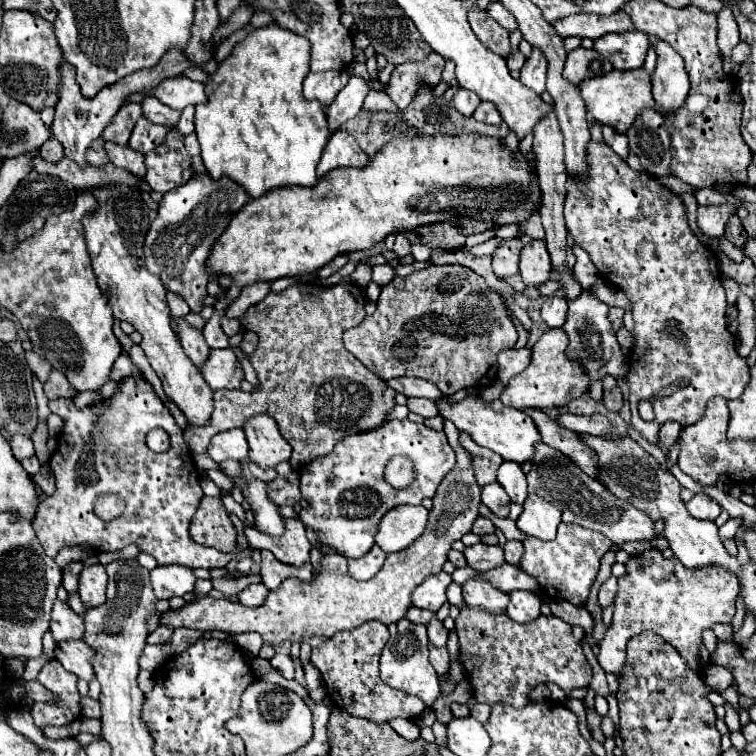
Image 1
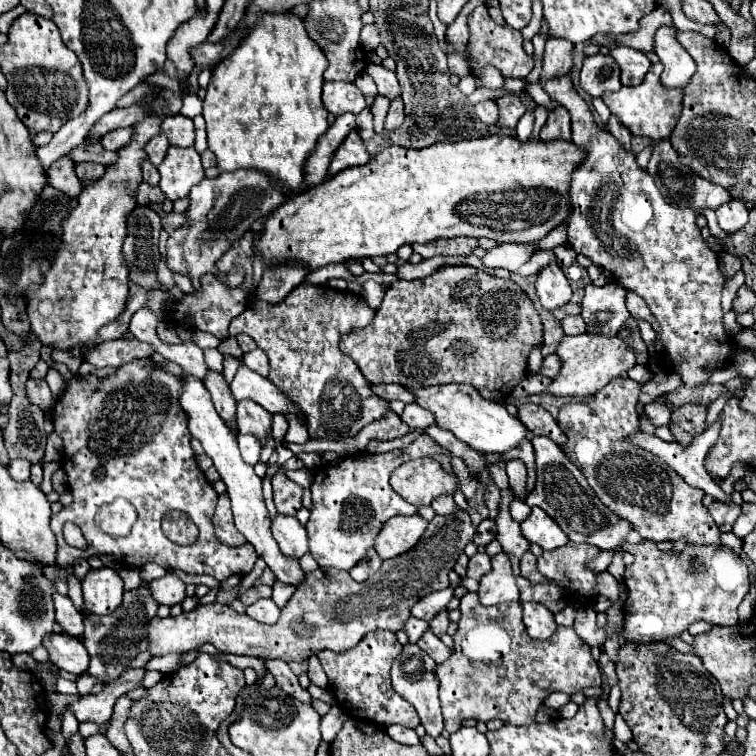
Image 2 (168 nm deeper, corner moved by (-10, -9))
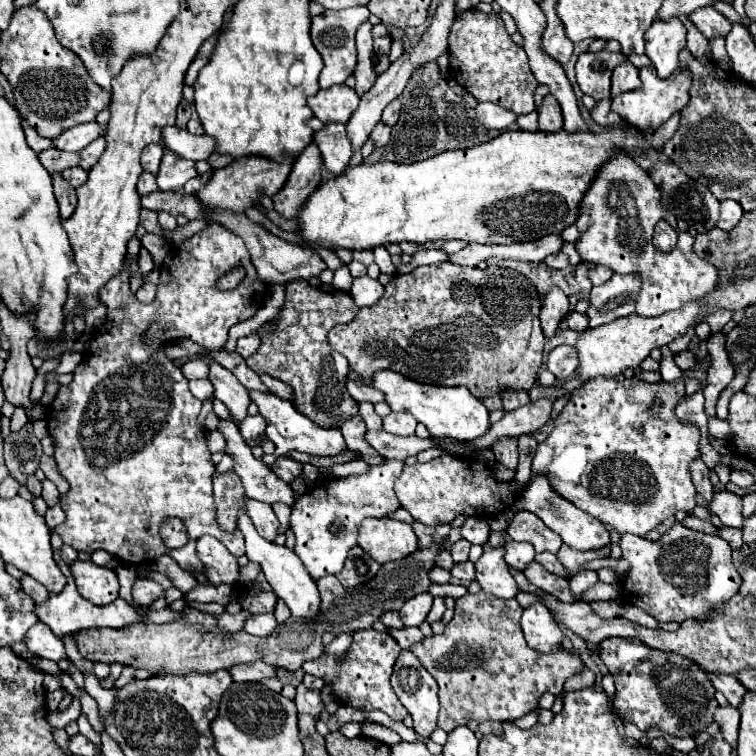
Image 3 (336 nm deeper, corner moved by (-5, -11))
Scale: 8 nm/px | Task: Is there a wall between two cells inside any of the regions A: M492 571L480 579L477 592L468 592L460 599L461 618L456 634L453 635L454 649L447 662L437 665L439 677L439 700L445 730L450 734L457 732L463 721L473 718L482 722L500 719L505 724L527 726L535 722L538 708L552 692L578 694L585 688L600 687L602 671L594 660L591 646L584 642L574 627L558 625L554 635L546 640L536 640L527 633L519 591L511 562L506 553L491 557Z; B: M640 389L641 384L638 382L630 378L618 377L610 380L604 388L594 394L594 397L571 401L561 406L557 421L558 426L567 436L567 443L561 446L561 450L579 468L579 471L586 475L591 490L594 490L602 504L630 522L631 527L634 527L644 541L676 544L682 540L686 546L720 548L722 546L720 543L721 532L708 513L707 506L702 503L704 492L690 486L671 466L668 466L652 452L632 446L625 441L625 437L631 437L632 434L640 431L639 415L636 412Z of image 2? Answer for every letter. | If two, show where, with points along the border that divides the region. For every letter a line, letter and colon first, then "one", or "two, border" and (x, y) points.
A: two, border (477, 592), (478, 599), (486, 606), (519, 601)
B: one

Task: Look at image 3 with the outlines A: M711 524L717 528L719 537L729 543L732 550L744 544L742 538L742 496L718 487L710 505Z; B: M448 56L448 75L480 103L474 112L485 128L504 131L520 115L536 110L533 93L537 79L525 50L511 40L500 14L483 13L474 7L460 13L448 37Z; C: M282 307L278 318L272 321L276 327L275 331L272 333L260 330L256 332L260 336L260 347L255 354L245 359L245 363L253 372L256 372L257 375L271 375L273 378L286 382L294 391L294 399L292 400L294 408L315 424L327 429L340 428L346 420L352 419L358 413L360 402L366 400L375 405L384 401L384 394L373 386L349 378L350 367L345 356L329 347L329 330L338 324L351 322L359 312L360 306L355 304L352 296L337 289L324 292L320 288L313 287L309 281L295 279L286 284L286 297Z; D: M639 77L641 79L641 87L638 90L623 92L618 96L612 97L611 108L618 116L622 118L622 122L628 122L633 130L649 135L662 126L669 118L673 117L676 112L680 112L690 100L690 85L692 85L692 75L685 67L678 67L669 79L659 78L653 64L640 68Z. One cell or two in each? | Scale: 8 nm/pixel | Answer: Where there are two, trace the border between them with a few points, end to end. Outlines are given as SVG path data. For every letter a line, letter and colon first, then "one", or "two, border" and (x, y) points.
A: two, border (712, 515), (715, 515), (727, 526), (739, 527)
B: two, border (480, 103), (482, 101), (492, 101), (512, 110), (518, 116)
C: two, border (348, 377), (345, 380), (345, 387), (358, 403)
D: one

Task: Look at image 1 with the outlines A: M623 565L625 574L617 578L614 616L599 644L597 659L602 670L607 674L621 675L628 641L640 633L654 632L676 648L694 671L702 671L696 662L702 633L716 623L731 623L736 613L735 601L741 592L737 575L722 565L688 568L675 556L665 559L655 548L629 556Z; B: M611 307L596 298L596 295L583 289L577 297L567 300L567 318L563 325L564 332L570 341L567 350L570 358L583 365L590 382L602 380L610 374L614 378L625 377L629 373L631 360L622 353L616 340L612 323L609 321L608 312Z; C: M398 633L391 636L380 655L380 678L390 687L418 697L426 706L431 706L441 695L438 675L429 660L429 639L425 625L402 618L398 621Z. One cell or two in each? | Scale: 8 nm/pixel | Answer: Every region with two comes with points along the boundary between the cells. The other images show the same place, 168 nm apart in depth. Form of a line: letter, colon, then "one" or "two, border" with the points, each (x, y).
A: one
B: one
C: one

